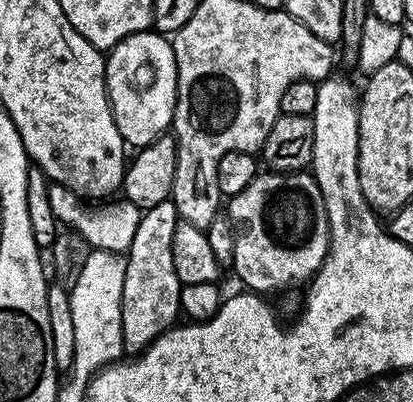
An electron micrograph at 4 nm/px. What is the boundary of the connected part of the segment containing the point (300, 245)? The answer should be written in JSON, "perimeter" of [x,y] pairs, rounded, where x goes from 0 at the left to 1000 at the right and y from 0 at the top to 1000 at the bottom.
{"perimeter":[[[637,428],[617,440],[613,458],[593,468],[571,493],[557,495],[554,540],[569,572],[569,614],[564,617],[564,674],[608,726],[637,721],[685,721],[695,709],[714,711],[722,701],[741,704],[760,692],[782,662],[792,619],[801,612],[797,547],[787,527],[787,498],[760,433],[726,428],[719,433],[671,433]]]}

